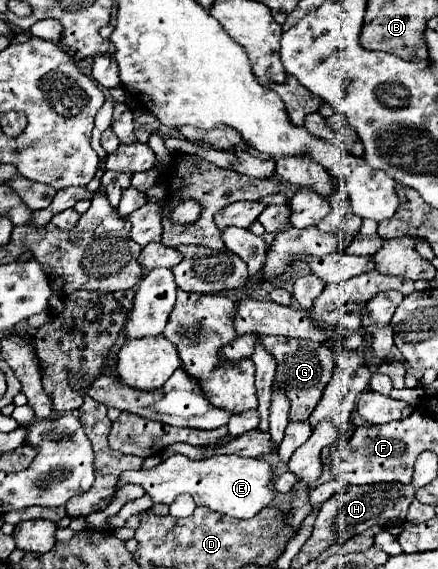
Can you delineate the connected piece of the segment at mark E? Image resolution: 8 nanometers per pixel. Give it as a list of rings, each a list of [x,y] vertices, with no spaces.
[[[173,455],[149,471],[145,469],[125,471],[117,483],[117,489],[123,483],[141,485],[145,493],[151,495],[153,503],[171,505],[175,497],[179,497],[181,493],[189,493],[197,505],[203,505],[207,509],[237,519],[255,517],[261,509],[265,509],[275,499],[271,465],[263,459],[247,459],[239,455],[213,455],[201,461],[193,461],[185,455]]]

